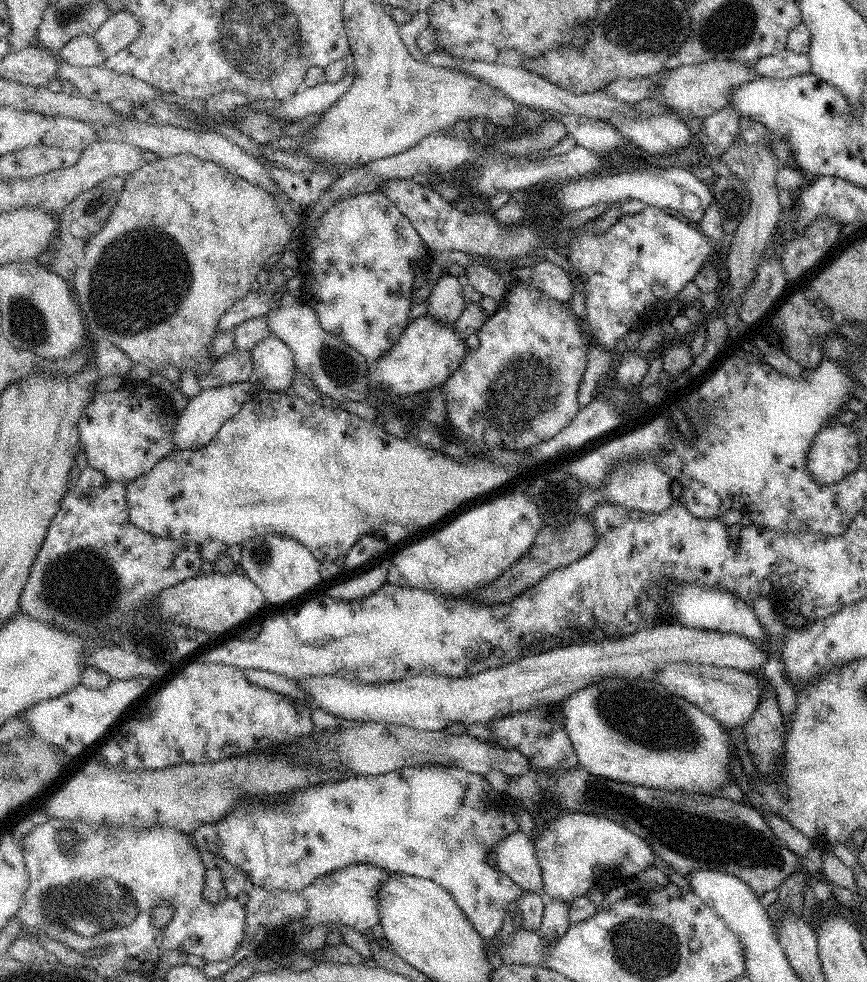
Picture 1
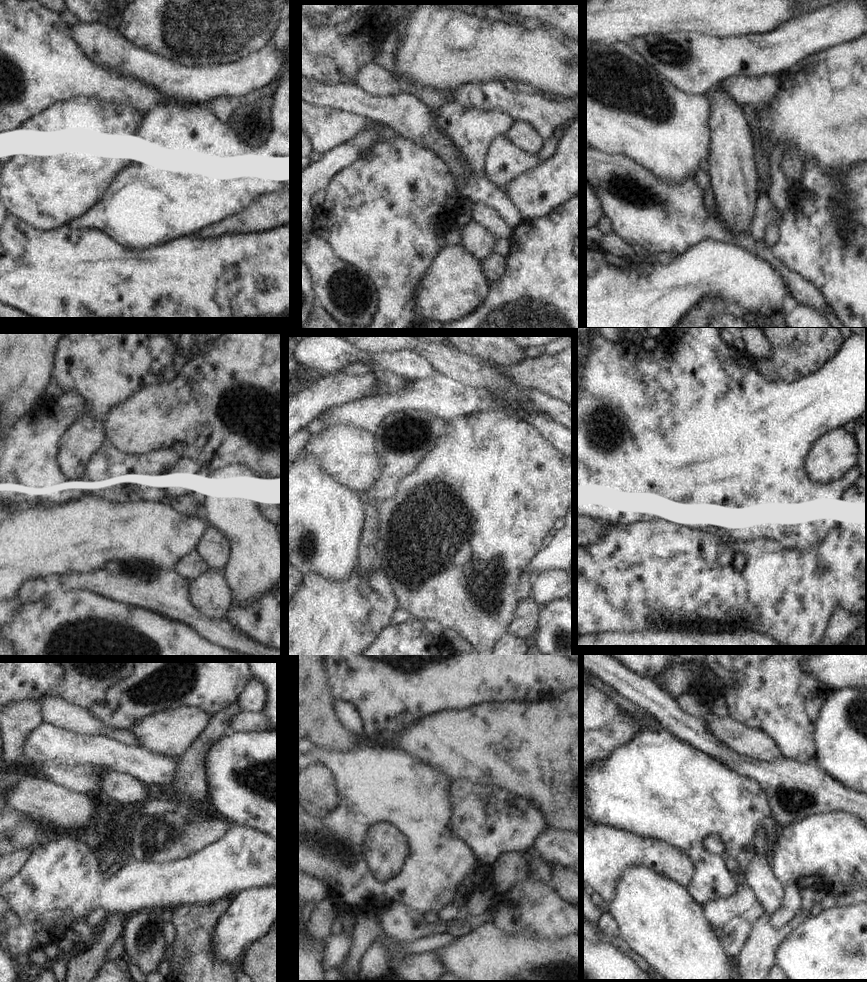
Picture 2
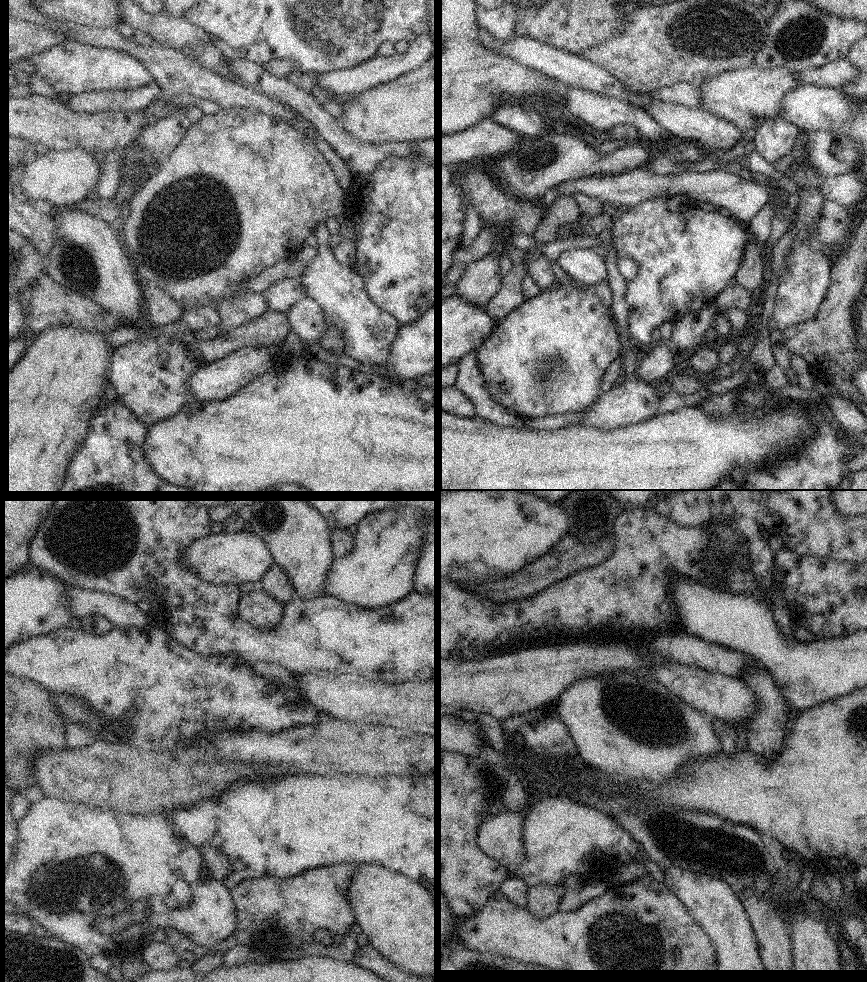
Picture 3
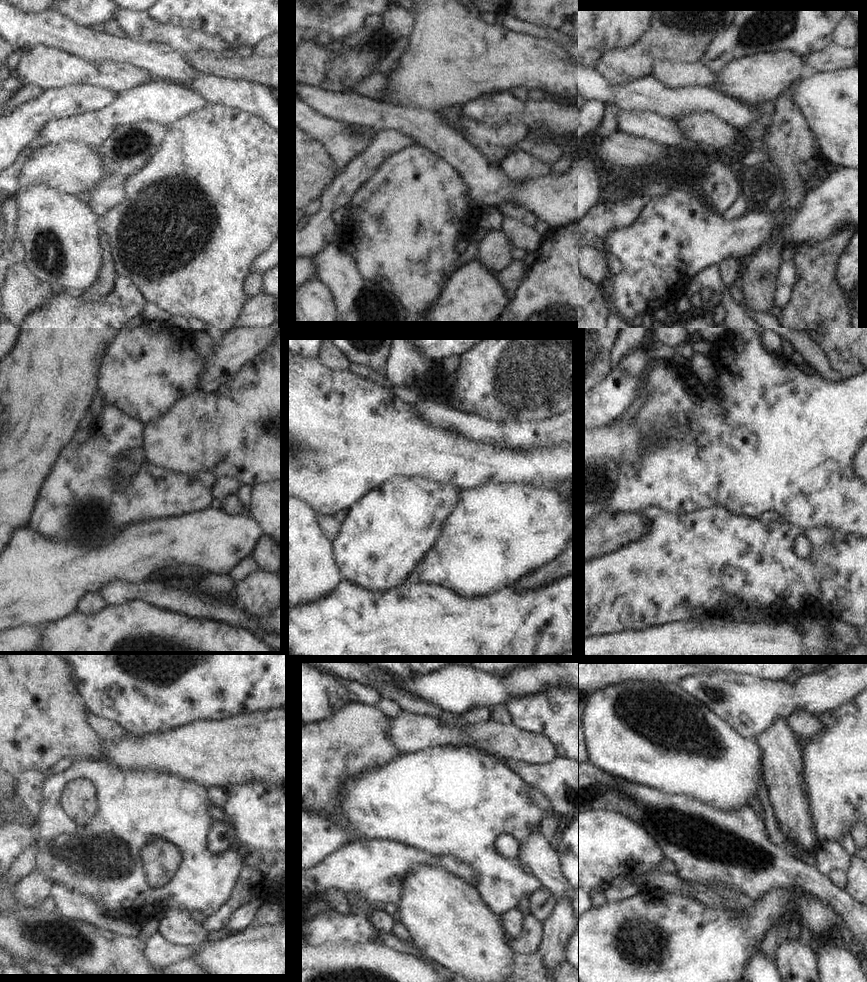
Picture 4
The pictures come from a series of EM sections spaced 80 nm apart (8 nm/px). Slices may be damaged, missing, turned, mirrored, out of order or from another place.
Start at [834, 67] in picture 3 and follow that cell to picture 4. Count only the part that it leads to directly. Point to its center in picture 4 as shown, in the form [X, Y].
[833, 58]

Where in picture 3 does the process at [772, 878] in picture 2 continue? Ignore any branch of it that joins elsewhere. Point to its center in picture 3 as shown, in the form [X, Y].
[502, 836]

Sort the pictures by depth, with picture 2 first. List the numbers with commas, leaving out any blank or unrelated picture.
2, 4, 1, 3

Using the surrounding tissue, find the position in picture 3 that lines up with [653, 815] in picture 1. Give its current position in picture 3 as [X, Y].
[648, 816]

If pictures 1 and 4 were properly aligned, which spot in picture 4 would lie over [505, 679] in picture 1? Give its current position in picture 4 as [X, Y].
[534, 668]

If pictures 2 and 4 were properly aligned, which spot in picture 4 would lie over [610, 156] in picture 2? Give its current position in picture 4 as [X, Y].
[672, 799]

